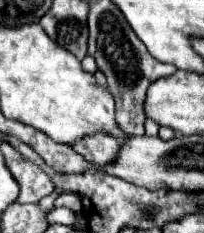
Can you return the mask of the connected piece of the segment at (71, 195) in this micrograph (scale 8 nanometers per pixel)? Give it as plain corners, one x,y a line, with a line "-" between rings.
64,192
64,194
54,202
54,206
66,206
66,208
70,208
70,210
74,210
74,212
80,212
80,210
82,210
82,200
80,200
80,196
78,196
76,192

